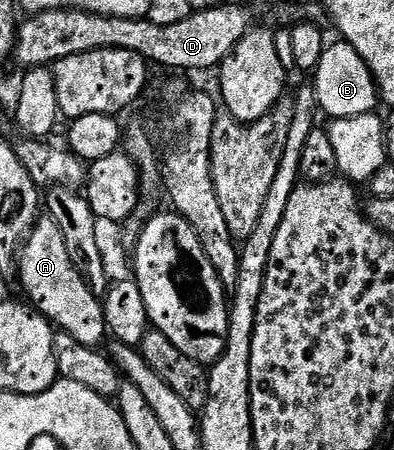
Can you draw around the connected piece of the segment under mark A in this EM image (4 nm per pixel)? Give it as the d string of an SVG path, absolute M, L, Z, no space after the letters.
M51 217L37 218L35 227L24 240L18 256L19 275L20 283L28 294L27 302L49 323L68 332L87 347L99 348L105 342L106 326L101 300L92 296L85 276L72 264L66 241Z

